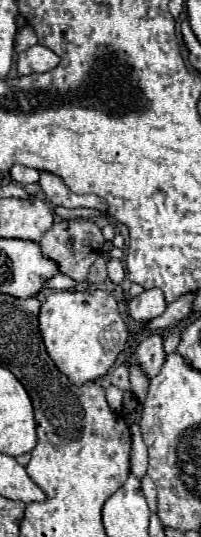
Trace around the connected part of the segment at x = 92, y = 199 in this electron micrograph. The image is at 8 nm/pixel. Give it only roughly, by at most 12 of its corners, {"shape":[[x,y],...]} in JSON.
{"shape":[[41,172],[41,190],[55,206],[105,210],[95,194],[73,194],[61,178]]}

